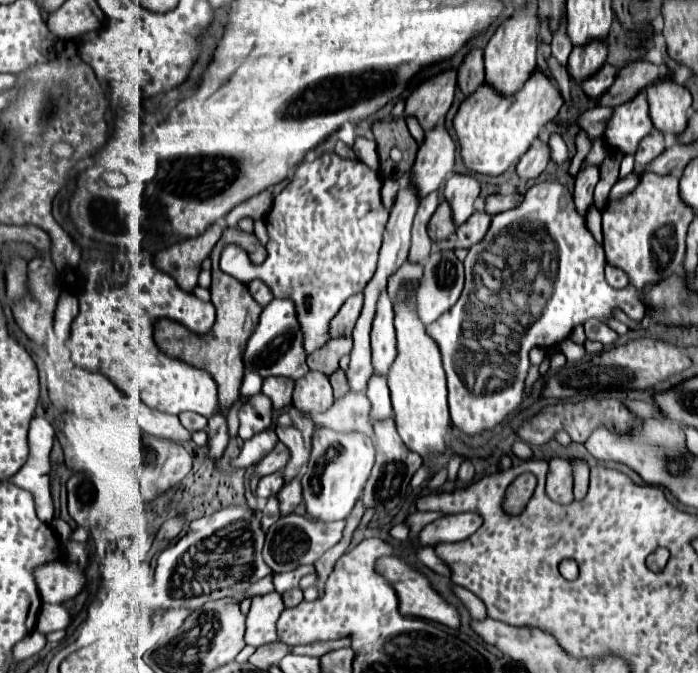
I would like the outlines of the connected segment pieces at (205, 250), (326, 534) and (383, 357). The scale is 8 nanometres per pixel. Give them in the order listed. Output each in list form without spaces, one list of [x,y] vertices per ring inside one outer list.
[[[215,223],[209,231],[205,231],[205,235],[175,243],[173,247],[161,251],[161,271],[171,275],[183,291],[191,293],[197,287],[199,267],[221,239],[221,231],[223,229]]]
[[[285,515],[281,517],[275,525],[265,535],[265,547],[263,547],[263,557],[267,565],[277,573],[277,571],[293,571],[299,565],[313,565],[325,551],[329,551],[333,545],[337,545],[343,537],[345,521],[337,523],[313,523],[307,517],[301,515]]]
[[[381,295],[381,303],[377,307],[377,315],[371,329],[371,363],[375,375],[387,377],[395,357],[397,357],[397,337],[393,327],[393,305],[387,295]]]

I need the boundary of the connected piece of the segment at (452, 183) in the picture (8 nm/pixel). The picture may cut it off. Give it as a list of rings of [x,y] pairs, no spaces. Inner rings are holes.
[[[451,175],[445,185],[445,199],[451,205],[455,225],[463,225],[473,213],[473,203],[479,197],[479,181],[467,175]]]

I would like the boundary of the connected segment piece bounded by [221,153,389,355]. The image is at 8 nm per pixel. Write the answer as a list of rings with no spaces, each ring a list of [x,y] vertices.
[[[323,153],[315,161],[301,163],[291,183],[273,199],[273,207],[265,219],[269,243],[266,244],[267,258],[263,265],[251,265],[247,253],[239,245],[227,245],[221,253],[221,269],[241,283],[253,279],[263,281],[273,297],[291,299],[297,309],[297,321],[303,333],[303,349],[307,355],[321,349],[329,337],[329,321],[337,315],[341,305],[355,293],[365,289],[365,283],[373,277],[381,239],[387,227],[389,211],[381,205],[379,173],[369,169],[361,161],[347,161],[339,155]]]

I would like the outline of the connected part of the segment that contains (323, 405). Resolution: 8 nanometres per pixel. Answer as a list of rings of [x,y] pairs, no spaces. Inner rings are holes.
[[[309,371],[295,383],[293,405],[299,411],[321,413],[333,405],[333,391],[329,385],[329,377],[319,371]]]

